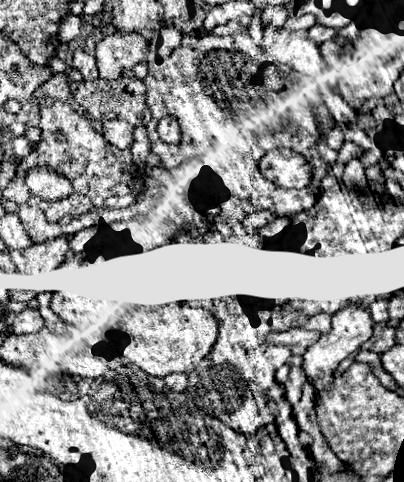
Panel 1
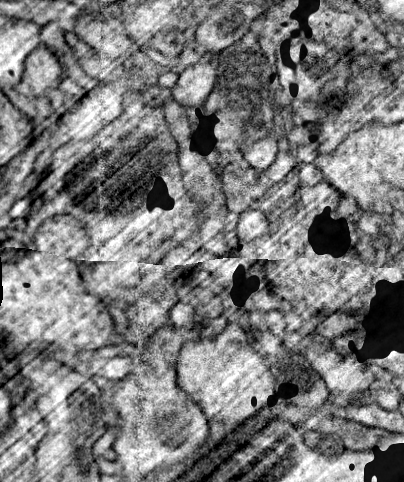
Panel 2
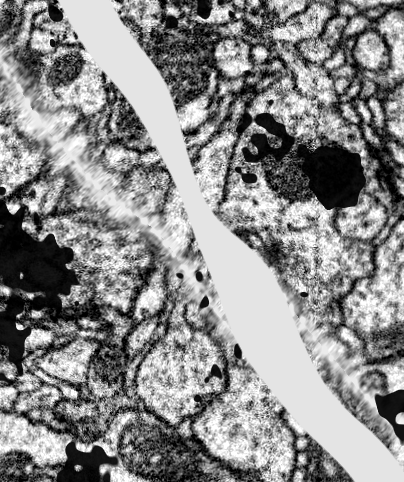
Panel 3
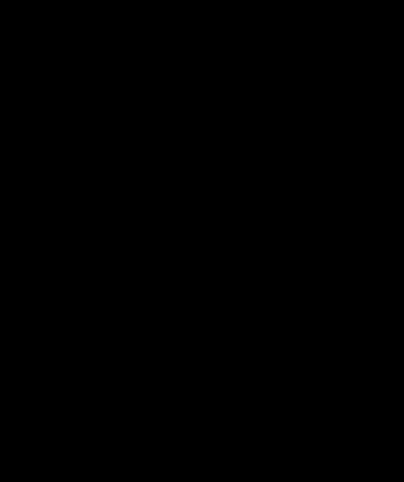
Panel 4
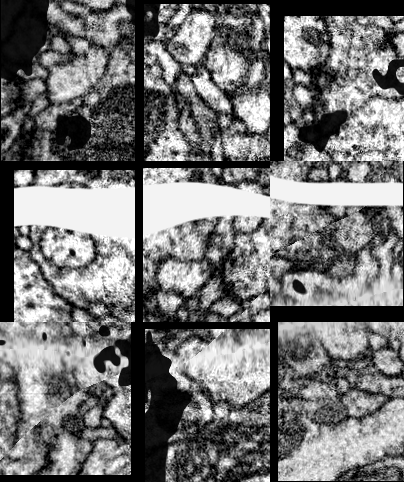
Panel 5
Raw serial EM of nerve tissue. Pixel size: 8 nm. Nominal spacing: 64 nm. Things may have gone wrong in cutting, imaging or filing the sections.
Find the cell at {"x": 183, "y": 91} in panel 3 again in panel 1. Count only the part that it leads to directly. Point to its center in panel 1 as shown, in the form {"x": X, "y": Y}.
{"x": 134, "y": 8}

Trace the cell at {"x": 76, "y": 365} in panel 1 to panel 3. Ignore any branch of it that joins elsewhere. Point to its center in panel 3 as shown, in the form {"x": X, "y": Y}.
{"x": 72, "y": 411}

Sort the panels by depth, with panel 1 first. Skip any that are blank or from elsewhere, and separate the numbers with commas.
1, 5, 2, 3

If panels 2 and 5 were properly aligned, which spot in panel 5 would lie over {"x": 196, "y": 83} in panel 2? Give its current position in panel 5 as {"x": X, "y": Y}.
{"x": 192, "y": 39}

